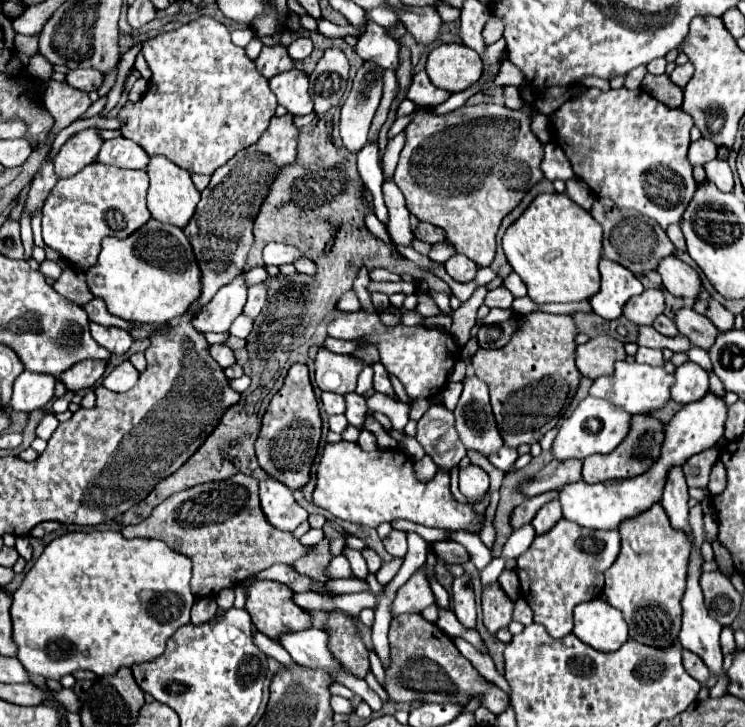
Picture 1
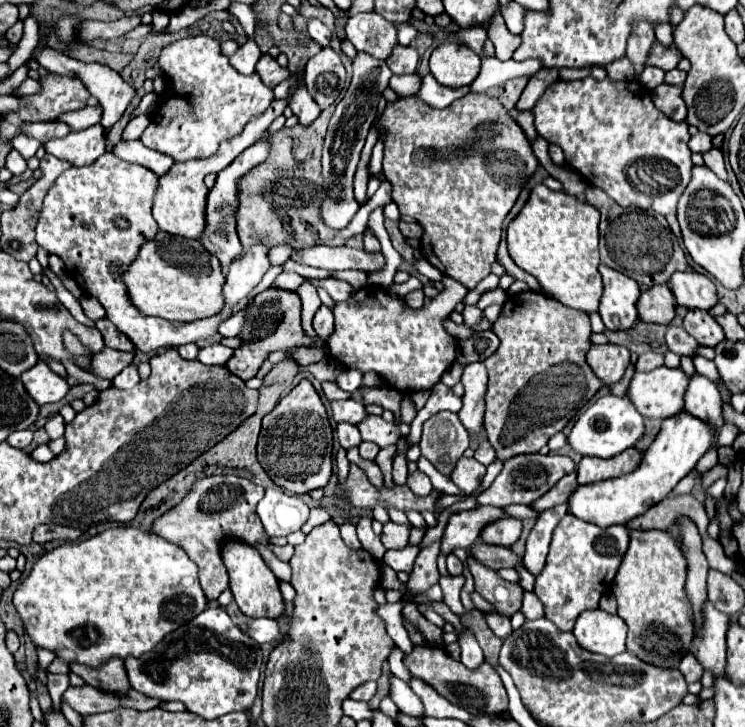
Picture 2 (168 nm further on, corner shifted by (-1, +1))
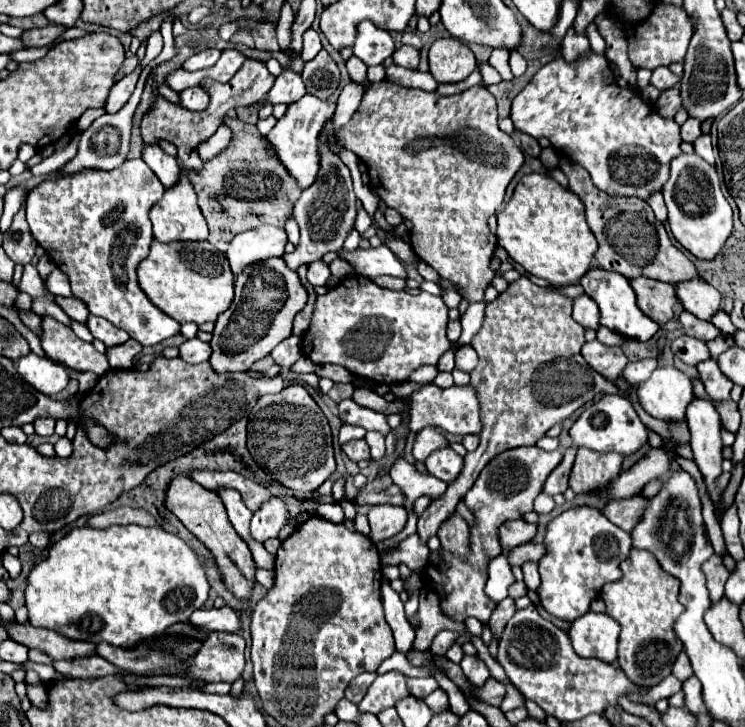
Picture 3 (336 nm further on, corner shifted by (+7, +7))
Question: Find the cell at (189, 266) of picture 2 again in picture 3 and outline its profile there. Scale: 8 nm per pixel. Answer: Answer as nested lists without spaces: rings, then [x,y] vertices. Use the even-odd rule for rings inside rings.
[[[152,241],[148,257],[136,267],[136,275],[146,297],[160,311],[180,323],[214,323],[234,299],[234,277],[228,267],[228,259],[208,241]]]

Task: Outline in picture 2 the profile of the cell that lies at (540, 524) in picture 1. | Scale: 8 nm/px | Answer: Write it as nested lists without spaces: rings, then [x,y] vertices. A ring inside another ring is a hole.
[[[556,505],[544,513],[540,513],[534,529],[530,531],[528,543],[526,543],[526,555],[522,559],[522,565],[526,567],[526,571],[530,571],[534,577],[542,571],[544,563],[546,563],[546,555],[548,555],[548,545],[550,545],[550,537],[554,527],[560,523],[560,519],[568,513],[566,505]]]

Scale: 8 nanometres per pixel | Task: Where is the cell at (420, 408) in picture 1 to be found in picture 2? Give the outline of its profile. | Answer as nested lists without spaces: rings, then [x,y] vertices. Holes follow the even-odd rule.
[[[368,415],[360,425],[358,425],[362,439],[376,443],[380,449],[386,449],[390,445],[396,445],[400,437],[406,437],[410,433],[410,425],[406,423],[386,423],[382,417]]]

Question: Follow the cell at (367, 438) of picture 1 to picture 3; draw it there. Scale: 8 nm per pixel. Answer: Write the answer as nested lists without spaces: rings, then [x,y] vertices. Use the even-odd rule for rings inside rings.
[[[360,439],[360,441],[348,441],[346,445],[342,445],[342,449],[344,449],[344,453],[346,453],[352,461],[356,461],[356,463],[370,457],[370,449],[368,449],[368,445],[366,445],[364,439]]]

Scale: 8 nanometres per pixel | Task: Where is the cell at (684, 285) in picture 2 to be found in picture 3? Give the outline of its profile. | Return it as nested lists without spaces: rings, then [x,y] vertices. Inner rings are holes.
[[[696,277],[690,281],[680,281],[676,285],[676,297],[686,311],[694,313],[698,319],[710,321],[712,315],[720,309],[722,295],[704,279]]]

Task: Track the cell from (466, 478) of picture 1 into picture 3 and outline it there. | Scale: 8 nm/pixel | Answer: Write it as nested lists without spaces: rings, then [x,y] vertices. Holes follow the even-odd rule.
[[[444,447],[438,449],[436,453],[432,453],[426,461],[424,461],[426,469],[430,475],[452,483],[464,469],[464,457],[460,457],[452,447]]]

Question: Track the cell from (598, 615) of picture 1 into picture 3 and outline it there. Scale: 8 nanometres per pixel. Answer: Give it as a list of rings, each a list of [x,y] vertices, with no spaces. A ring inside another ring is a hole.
[[[588,611],[572,621],[568,635],[572,637],[572,647],[580,657],[598,657],[608,663],[616,661],[620,623],[610,615]]]

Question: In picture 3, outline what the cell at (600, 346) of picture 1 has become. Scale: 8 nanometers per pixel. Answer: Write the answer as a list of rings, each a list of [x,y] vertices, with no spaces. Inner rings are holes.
[[[590,341],[584,343],[582,347],[582,357],[586,359],[586,363],[598,371],[602,377],[606,377],[608,381],[616,381],[616,377],[624,371],[628,359],[622,353],[620,347],[608,347],[602,345],[600,341]]]

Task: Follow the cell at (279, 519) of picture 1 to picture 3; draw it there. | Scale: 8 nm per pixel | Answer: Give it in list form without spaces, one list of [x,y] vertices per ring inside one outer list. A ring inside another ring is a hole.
[[[272,495],[268,501],[254,511],[250,521],[250,533],[256,541],[266,541],[270,537],[278,537],[278,531],[288,523],[288,503],[284,497]]]

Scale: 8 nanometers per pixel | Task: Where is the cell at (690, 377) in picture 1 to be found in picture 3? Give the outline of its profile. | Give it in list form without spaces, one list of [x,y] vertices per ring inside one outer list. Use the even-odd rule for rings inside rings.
[[[694,397],[692,405],[686,407],[686,423],[690,427],[690,447],[694,451],[694,461],[700,467],[708,493],[718,505],[720,493],[714,489],[714,479],[722,473],[722,439],[720,439],[720,415],[712,401]]]

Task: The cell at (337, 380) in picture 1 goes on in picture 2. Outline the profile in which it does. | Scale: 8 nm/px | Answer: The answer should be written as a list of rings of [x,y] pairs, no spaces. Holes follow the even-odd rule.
[[[305,281],[296,290],[296,292],[298,293],[302,301],[302,328],[308,336],[318,341],[318,343],[316,343],[316,347],[318,347],[318,349],[324,349],[324,347],[326,347],[326,343],[324,343],[324,341],[322,341],[322,339],[320,339],[320,337],[318,337],[316,333],[314,333],[314,329],[312,327],[313,317],[319,307],[322,305],[317,290],[311,283]]]

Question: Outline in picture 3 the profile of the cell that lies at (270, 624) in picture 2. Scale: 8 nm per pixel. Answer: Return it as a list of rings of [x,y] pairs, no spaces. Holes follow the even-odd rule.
[[[230,607],[196,609],[188,621],[192,621],[192,625],[200,625],[200,629],[220,629],[228,633],[238,633],[242,629],[242,619]]]

